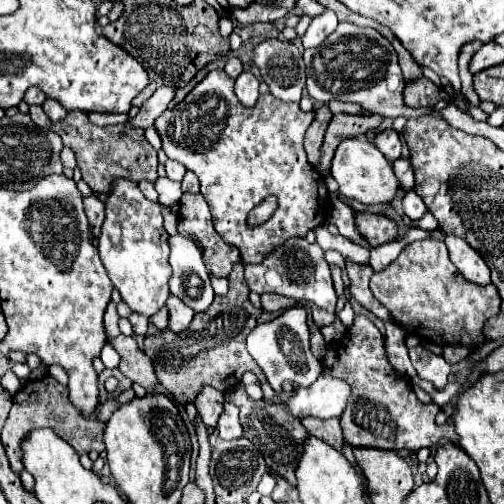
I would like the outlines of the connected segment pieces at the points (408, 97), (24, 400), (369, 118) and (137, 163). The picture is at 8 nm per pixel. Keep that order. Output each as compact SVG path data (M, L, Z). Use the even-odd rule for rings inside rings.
M426 77L406 85L406 89L404 89L404 105L412 107L412 109L434 107L440 99L442 97L440 97L438 87L430 79L426 79Z
M44 375L38 381L28 381L16 395L14 395L14 405L10 409L10 415L6 419L6 425L2 429L2 443L6 449L6 455L10 459L12 471L20 473L24 469L22 465L22 451L20 451L20 443L22 437L26 437L26 433L30 433L32 429L42 429L48 427L52 429L60 439L64 439L66 443L70 443L74 447L74 451L78 455L82 453L90 453L90 451L104 451L104 423L98 421L96 413L90 413L88 417L82 415L70 401L68 397L68 387L58 383L52 375Z
M338 113L338 115L334 115L328 129L326 129L326 137L324 137L324 145L322 145L322 159L320 159L322 175L324 177L328 175L332 155L342 139L358 137L358 135L364 135L368 131L374 131L380 127L382 121L384 121L382 115L368 115L368 113L362 113L362 115Z
M38 105L32 107L32 121L34 121L34 125L38 125L42 129L56 131L62 137L64 145L76 153L76 161L82 171L82 179L90 185L92 191L108 193L110 181L114 177L130 177L132 181L142 181L142 179L156 181L156 177L158 177L156 175L156 167L158 167L156 151L146 141L144 129L136 129L128 121L120 123L120 125L112 125L112 127L98 127L98 125L90 123L88 113L70 111L62 121L54 123L46 117L42 107L38 107Z

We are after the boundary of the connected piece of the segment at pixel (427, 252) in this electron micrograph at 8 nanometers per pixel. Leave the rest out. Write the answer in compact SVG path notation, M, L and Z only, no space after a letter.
M434 239L415 241L404 247L396 261L372 275L370 289L398 325L412 335L440 345L484 343L482 325L500 311L498 289L492 283L476 285L466 281L450 261L446 245Z

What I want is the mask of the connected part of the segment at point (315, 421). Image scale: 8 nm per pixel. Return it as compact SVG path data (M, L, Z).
M302 417L302 425L308 429L310 435L326 441L334 449L342 451L342 429L340 429L340 419L330 417L330 419L318 419L318 417Z

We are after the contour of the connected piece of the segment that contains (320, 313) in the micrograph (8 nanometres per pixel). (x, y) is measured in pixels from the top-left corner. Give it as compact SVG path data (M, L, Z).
M312 305L312 319L318 327L324 327L324 325L330 325L336 321L336 315L334 313L328 313L326 309L318 309Z

